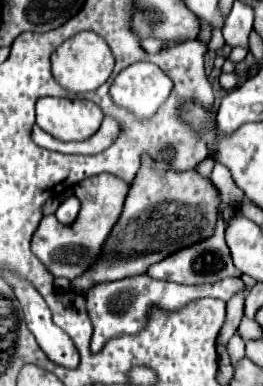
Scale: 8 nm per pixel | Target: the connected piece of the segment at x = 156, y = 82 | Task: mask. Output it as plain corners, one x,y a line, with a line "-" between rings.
138,62
116,76
110,94
118,106
132,110
138,118
150,118
170,90
172,80
156,64

